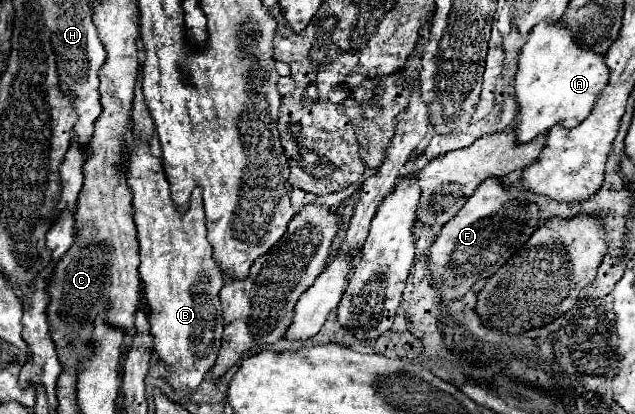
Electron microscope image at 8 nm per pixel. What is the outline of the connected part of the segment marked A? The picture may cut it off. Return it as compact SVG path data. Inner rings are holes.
M564 19L538 23L518 57L516 99L520 103L518 141L526 143L540 133L546 133L556 123L576 127L582 123L608 83L608 67L604 55L588 47L580 47Z

